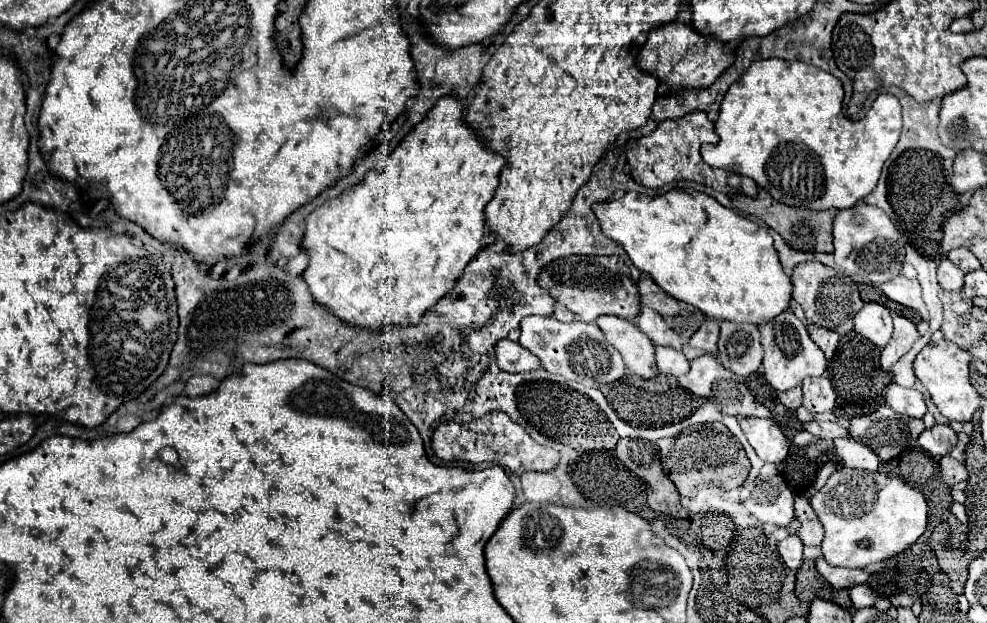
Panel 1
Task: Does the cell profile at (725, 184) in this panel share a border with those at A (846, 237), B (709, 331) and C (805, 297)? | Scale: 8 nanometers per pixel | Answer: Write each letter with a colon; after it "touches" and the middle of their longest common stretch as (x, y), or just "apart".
A: apart
B: apart
C: apart

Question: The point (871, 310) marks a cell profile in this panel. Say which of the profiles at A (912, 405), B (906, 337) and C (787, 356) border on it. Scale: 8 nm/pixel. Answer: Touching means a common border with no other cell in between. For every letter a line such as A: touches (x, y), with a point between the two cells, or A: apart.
A: apart
B: touches (892, 331)
C: apart

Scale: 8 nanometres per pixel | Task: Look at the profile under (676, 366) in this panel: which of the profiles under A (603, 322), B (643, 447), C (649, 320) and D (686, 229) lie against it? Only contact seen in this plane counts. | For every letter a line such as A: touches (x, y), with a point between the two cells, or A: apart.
A: touches (655, 360)
B: apart
C: touches (669, 346)
D: apart

